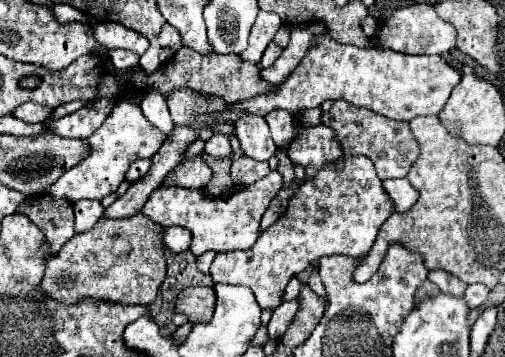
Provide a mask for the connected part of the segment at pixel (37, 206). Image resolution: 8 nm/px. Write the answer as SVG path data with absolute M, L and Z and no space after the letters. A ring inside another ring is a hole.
M42 199L40 203L28 203L28 207L20 207L18 213L24 213L34 225L40 227L40 231L46 235L50 243L50 251L58 253L60 247L74 237L74 207L72 203L56 203L52 199Z

